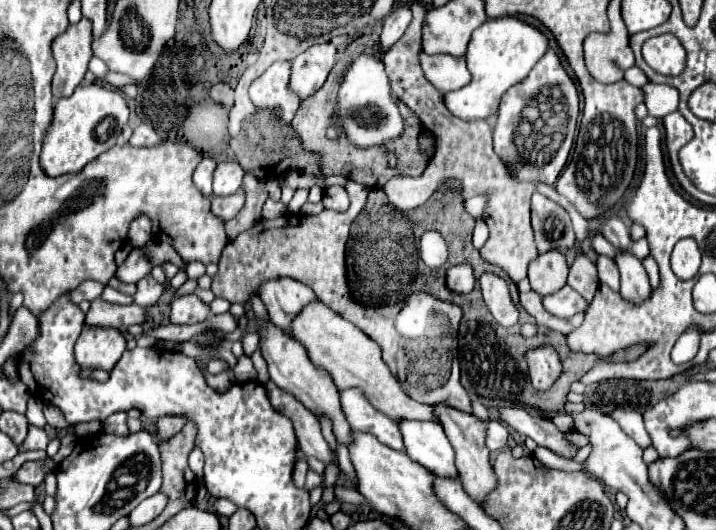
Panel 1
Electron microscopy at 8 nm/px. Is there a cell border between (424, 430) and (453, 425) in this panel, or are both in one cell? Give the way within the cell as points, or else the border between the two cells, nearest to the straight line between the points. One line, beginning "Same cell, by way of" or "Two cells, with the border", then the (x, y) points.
Two cells, with the border (436, 421), (443, 426), (444, 432), (455, 450), (457, 475)

